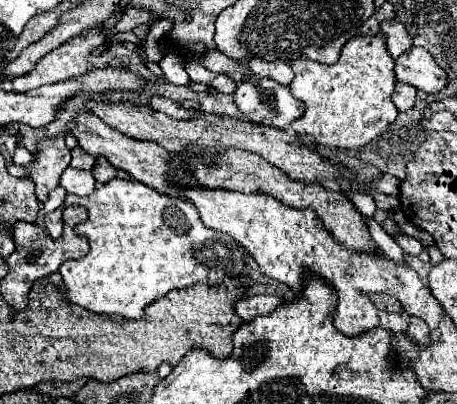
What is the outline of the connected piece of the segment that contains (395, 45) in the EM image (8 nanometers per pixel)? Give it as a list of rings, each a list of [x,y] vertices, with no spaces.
[[[383,21],[381,23],[381,33],[387,37],[387,51],[393,59],[397,59],[399,55],[403,55],[405,51],[409,51],[413,47],[413,41],[409,39],[407,29],[403,27],[403,23],[399,21]]]

